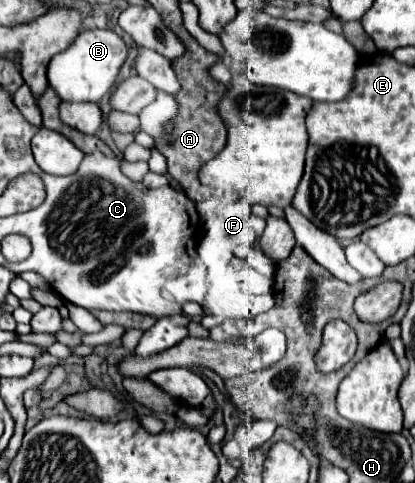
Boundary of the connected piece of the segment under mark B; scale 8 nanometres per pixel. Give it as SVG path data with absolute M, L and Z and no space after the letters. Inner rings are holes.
M86 30L74 40L68 50L50 60L48 82L64 102L100 102L114 86L126 58L128 46L116 32Z

